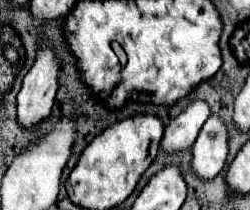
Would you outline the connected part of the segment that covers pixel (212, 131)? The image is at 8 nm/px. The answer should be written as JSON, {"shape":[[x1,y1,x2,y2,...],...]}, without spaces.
{"shape":[[214,114,204,122,192,146,192,174,198,180,216,178,226,164,226,156,228,156,226,126,222,118]]}

